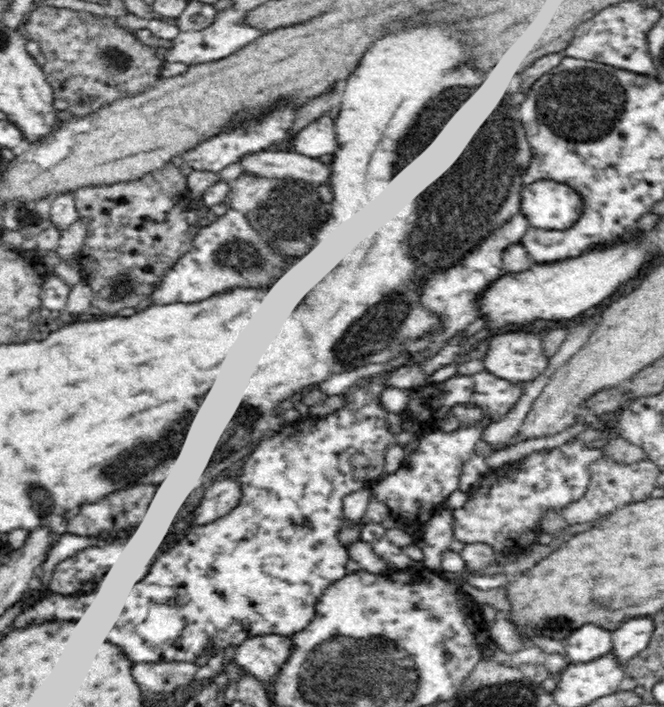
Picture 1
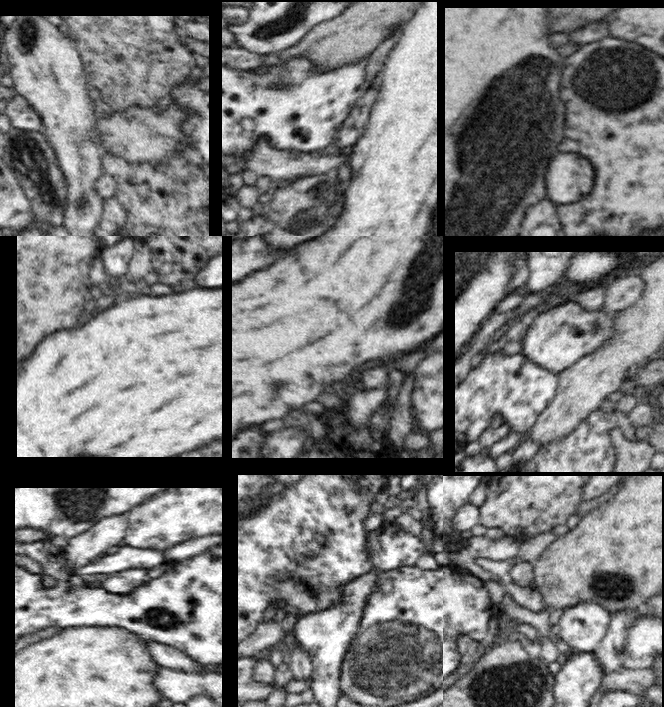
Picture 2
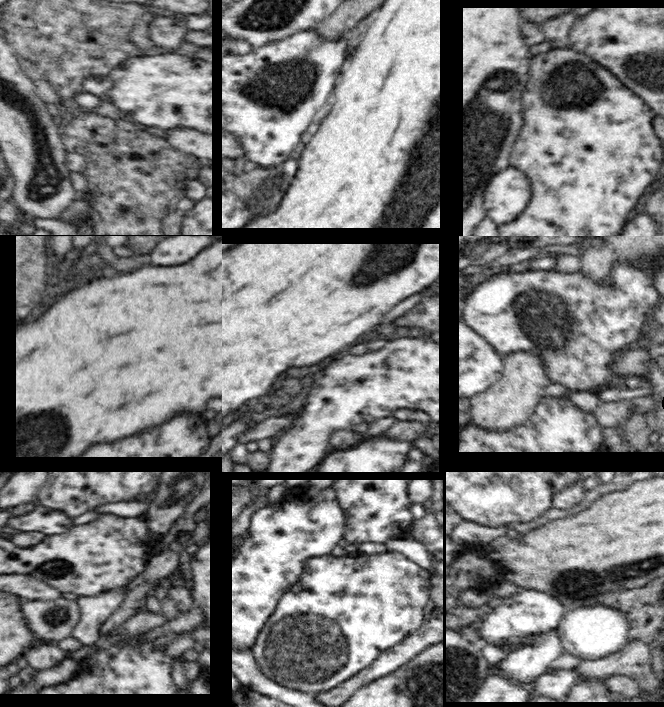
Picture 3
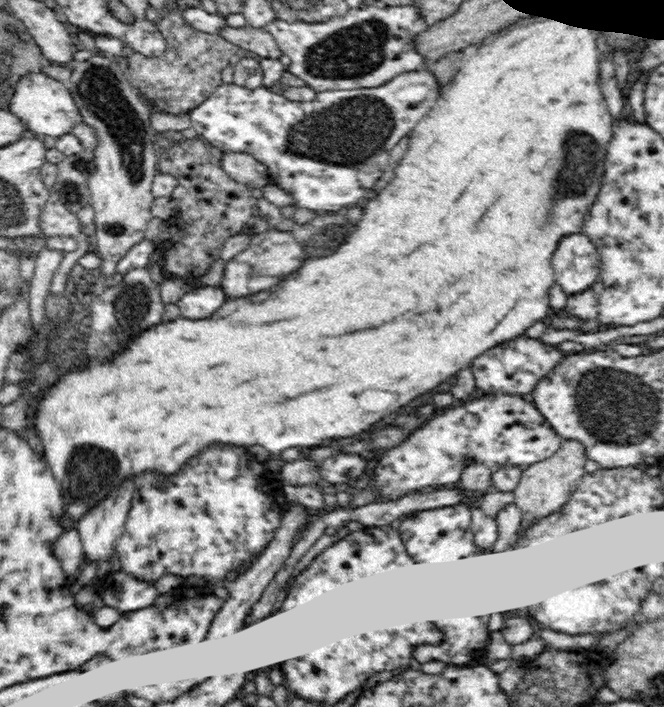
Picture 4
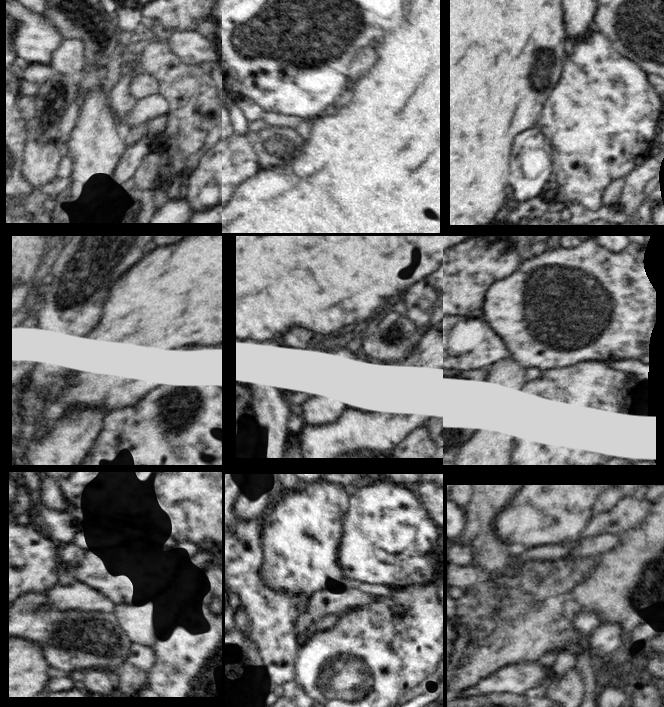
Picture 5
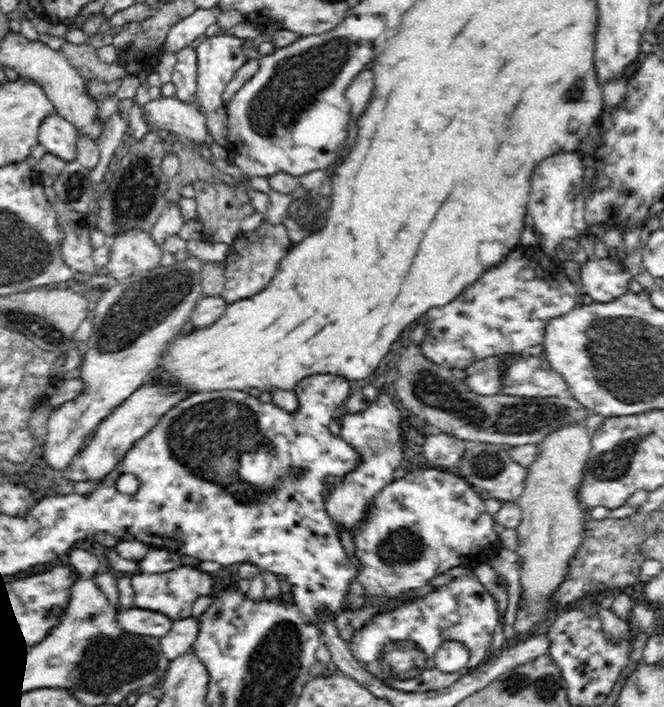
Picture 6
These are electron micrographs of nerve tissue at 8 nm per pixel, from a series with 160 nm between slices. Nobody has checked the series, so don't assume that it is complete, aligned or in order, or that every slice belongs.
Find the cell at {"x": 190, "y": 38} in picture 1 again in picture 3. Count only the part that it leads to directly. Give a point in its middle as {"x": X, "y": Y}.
{"x": 267, "y": 4}

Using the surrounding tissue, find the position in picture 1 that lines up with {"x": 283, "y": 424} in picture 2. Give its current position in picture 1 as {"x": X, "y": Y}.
{"x": 247, "y": 464}

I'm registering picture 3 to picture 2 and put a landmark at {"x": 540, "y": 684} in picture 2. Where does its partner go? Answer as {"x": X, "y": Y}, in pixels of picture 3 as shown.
{"x": 464, "y": 664}

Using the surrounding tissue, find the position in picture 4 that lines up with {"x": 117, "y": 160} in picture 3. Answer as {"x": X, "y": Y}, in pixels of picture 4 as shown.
{"x": 188, "y": 192}

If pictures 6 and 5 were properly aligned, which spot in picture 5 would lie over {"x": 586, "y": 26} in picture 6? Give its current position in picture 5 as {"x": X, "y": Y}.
{"x": 553, "y": 14}

